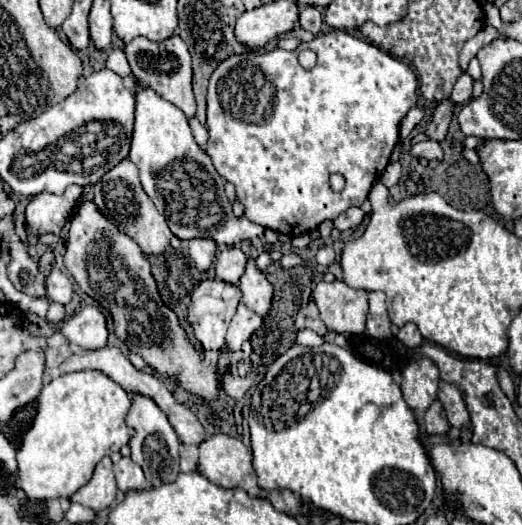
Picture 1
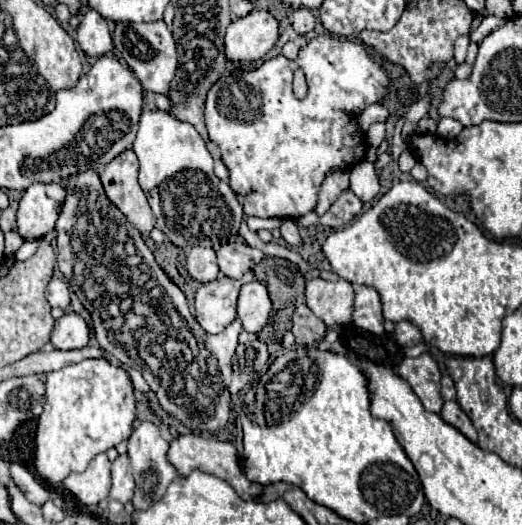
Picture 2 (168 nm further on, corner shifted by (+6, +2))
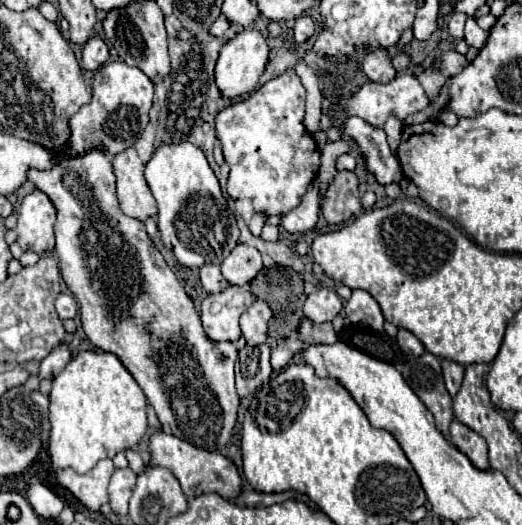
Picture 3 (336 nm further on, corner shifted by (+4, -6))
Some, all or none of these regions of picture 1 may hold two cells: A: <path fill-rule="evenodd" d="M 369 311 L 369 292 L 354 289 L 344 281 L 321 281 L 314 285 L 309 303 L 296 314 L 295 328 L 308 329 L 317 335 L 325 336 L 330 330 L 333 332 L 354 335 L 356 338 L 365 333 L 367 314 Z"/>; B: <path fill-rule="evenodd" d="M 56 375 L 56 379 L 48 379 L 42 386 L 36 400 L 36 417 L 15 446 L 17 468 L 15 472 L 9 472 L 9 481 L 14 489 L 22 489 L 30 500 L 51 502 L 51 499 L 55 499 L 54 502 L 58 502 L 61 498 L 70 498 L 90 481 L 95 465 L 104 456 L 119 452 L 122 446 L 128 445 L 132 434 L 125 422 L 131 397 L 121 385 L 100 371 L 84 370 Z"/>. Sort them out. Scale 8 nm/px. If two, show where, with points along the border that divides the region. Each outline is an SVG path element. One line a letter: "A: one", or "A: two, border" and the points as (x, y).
A: two, border (311, 300), (319, 312), (320, 320), (328, 330)
B: one

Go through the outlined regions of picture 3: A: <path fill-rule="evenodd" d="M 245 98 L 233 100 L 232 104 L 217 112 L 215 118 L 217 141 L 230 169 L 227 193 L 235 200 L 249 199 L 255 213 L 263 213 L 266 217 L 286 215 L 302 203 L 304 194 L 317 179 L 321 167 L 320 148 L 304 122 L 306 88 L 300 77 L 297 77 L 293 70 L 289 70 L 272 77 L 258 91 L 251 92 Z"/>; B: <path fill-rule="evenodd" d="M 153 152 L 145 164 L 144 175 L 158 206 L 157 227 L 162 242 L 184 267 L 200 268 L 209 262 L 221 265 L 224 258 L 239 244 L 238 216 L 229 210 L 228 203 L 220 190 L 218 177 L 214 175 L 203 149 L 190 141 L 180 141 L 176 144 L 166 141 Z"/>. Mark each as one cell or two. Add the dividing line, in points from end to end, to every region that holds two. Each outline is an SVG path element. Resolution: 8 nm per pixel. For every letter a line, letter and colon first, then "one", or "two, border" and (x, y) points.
A: one
B: one

